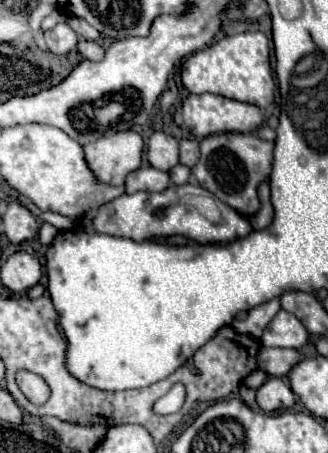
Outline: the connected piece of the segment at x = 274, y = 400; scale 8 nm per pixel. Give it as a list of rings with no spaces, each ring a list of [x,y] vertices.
[[[269,377],[259,389],[257,389],[257,405],[265,413],[289,409],[295,405],[291,387],[281,377]]]

